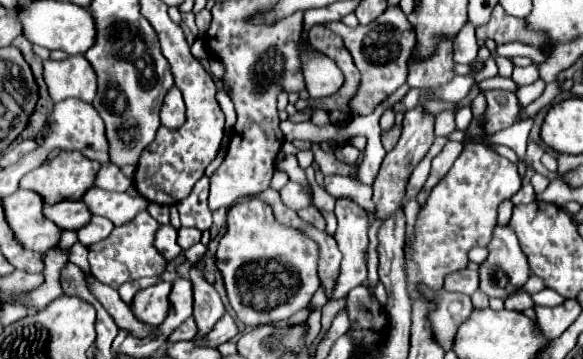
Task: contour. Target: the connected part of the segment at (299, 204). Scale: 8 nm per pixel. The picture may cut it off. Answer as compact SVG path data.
M288 182L282 190L280 190L280 198L284 202L284 206L292 208L294 212L312 206L312 192L308 188L304 188L298 182Z

